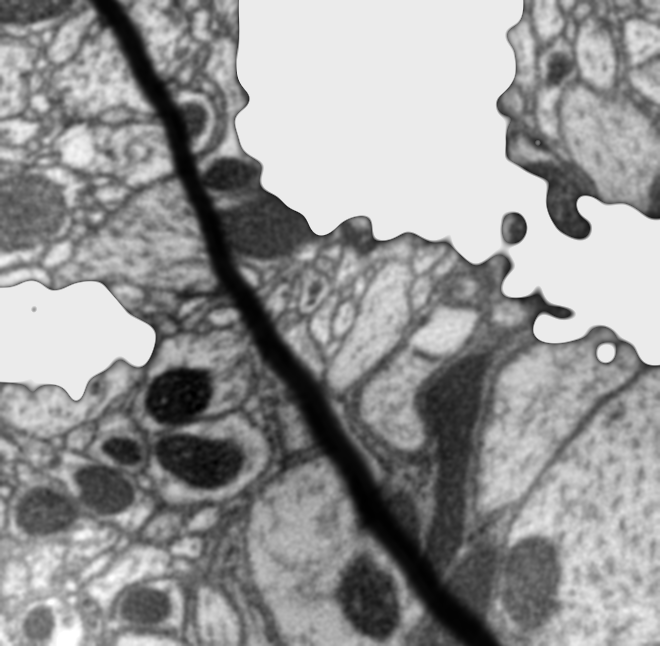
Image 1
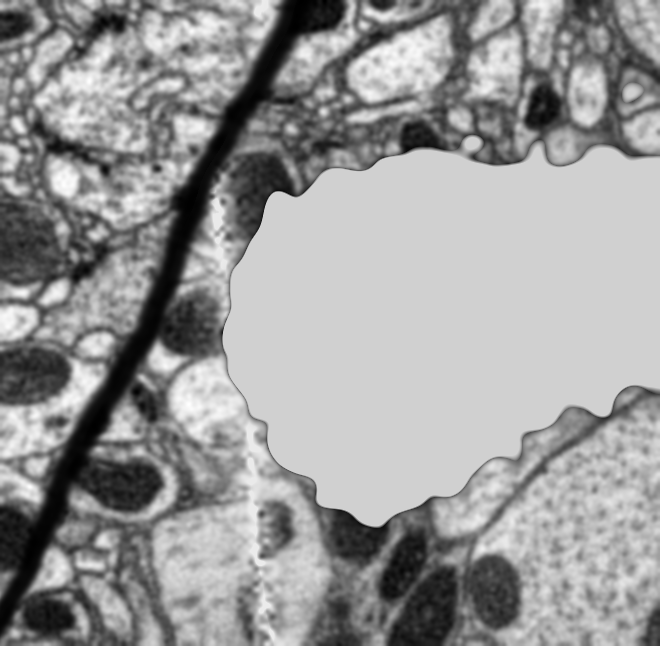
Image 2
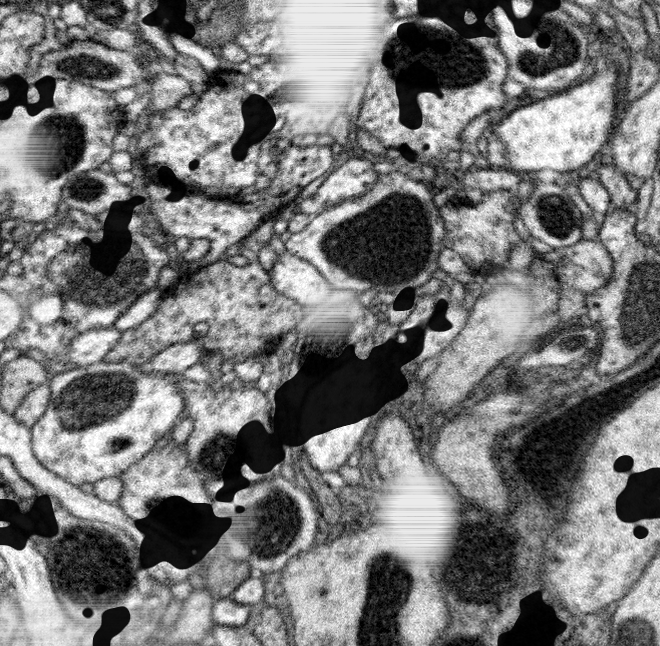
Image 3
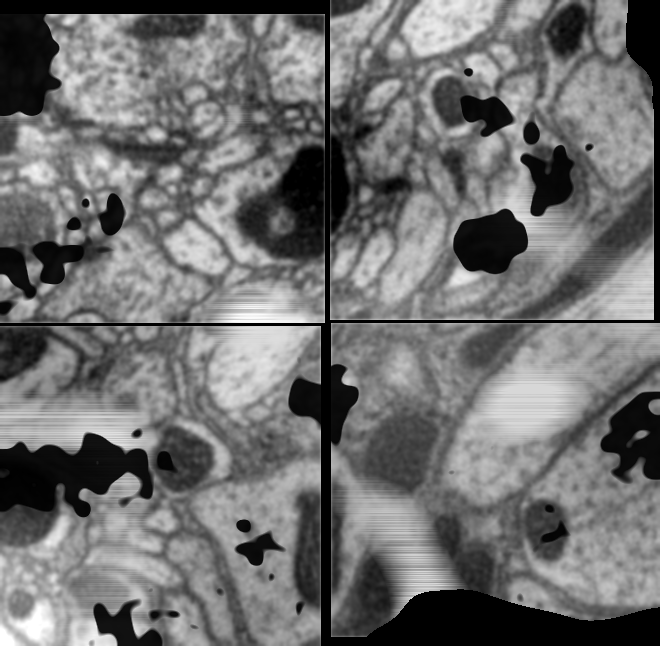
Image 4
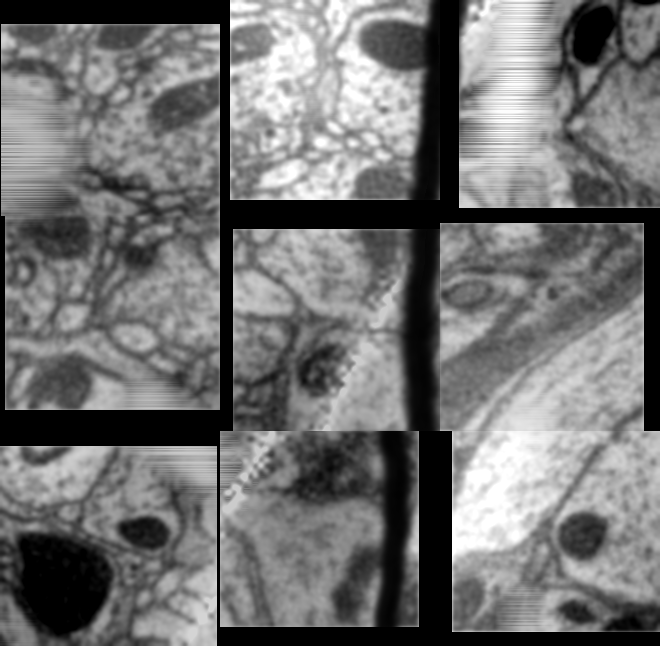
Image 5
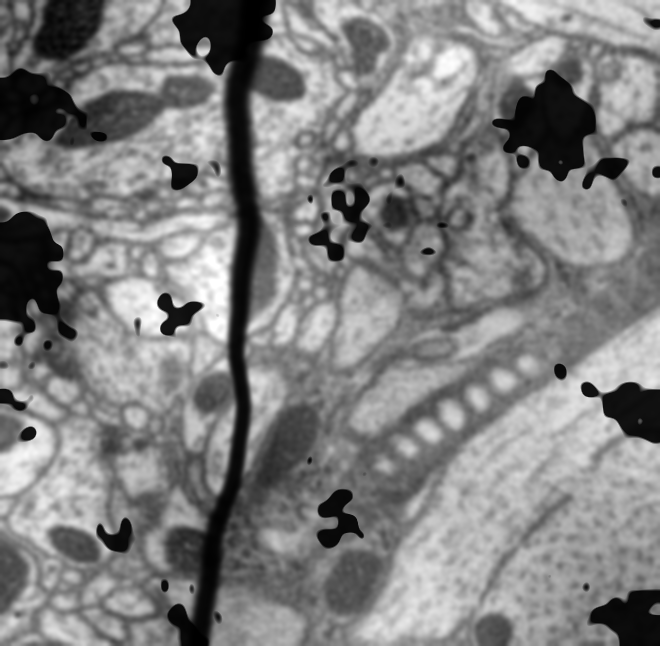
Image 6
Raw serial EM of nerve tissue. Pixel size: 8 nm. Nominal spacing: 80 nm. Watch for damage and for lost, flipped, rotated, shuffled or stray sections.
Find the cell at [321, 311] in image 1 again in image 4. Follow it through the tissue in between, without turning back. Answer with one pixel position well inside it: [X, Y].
[348, 248]

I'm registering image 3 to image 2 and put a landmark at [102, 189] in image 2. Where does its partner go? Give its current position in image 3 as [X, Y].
[204, 216]

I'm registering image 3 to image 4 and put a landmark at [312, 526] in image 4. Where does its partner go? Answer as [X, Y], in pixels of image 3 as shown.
[383, 593]

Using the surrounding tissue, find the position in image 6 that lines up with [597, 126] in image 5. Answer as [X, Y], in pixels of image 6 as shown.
[529, 215]

